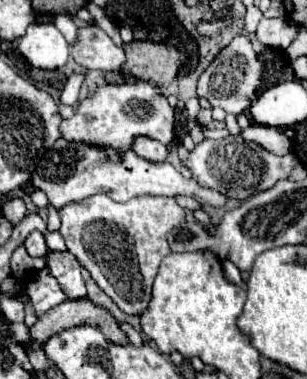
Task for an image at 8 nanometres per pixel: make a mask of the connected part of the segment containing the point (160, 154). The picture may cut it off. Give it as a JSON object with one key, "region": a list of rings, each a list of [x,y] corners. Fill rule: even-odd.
{"region":[[[135,137],[131,149],[147,161],[161,163],[167,159],[167,147],[161,145],[159,141],[153,141],[151,137]]]}

